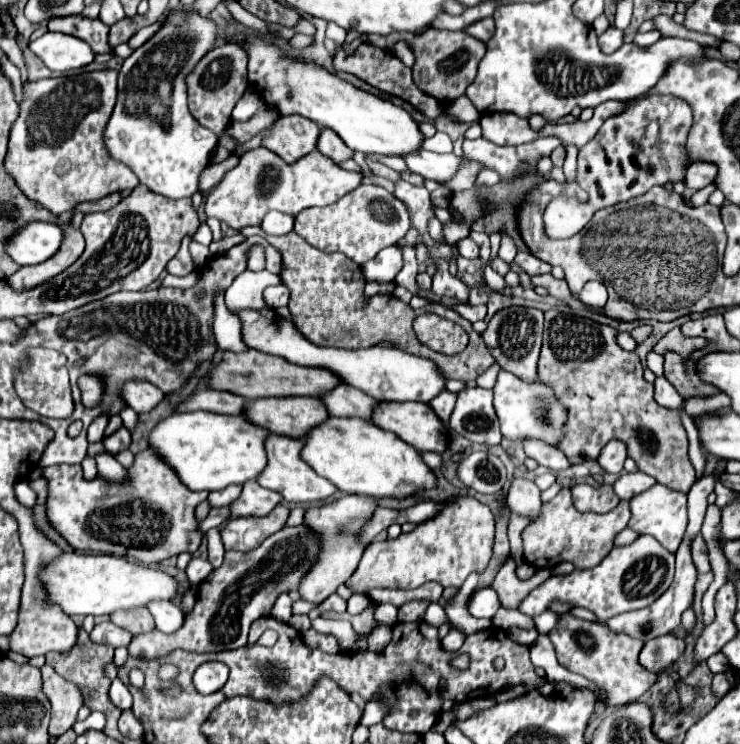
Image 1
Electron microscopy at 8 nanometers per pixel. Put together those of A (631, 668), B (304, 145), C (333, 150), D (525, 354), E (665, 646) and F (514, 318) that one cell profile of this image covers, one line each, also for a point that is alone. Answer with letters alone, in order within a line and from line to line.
A
B
C
D F
E

